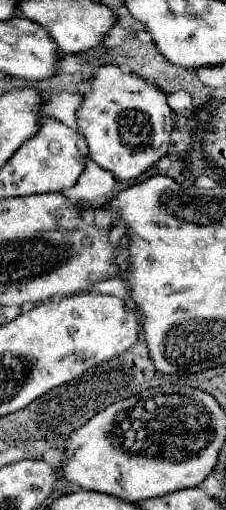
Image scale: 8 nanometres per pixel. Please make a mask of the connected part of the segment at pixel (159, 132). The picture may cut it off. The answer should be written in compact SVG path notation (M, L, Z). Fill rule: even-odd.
M118 65L98 67L90 85L92 91L84 95L76 117L78 129L88 143L88 157L94 163L116 173L118 179L128 181L152 169L164 155L168 155L174 113L160 87L146 83L142 77Z

